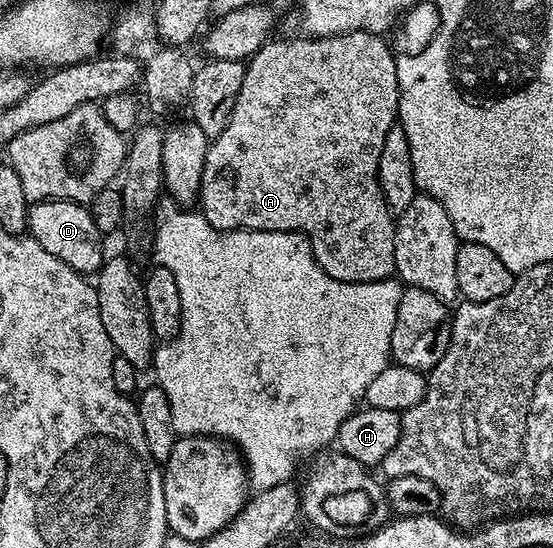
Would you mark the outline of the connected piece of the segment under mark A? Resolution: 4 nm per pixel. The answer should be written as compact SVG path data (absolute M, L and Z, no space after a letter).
M363 31L336 33L330 37L310 37L300 35L290 41L270 39L254 57L249 58L243 75L243 87L239 87L239 99L235 99L235 107L231 111L231 119L227 119L227 127L218 137L208 142L206 161L202 167L200 183L199 211L216 229L254 229L255 231L283 231L284 233L303 233L309 238L315 259L319 267L331 279L339 279L347 283L375 283L388 281L395 273L395 235L397 226L395 214L385 202L383 191L377 178L377 160L383 151L383 143L387 139L387 131L398 120L397 100L401 92L397 86L397 57L389 50L384 36Z

